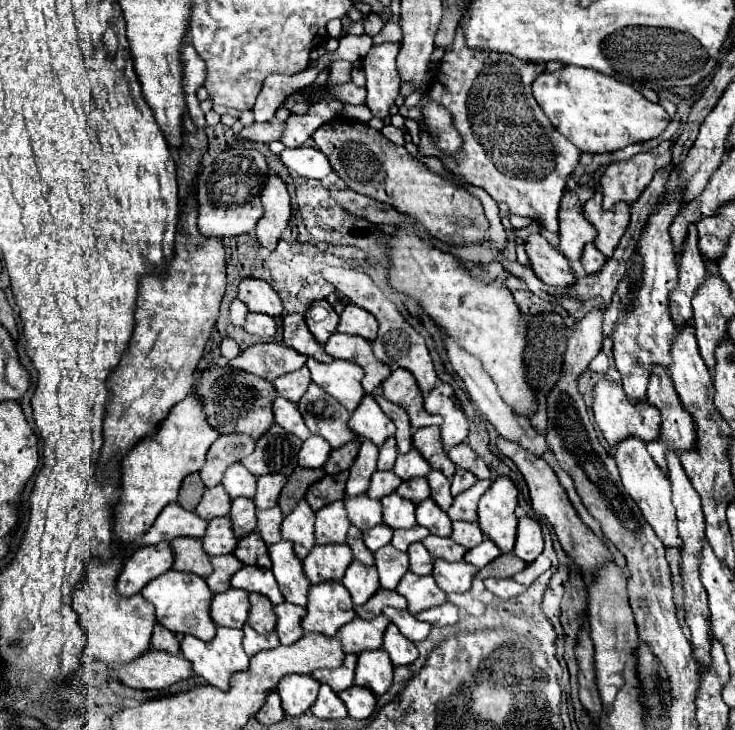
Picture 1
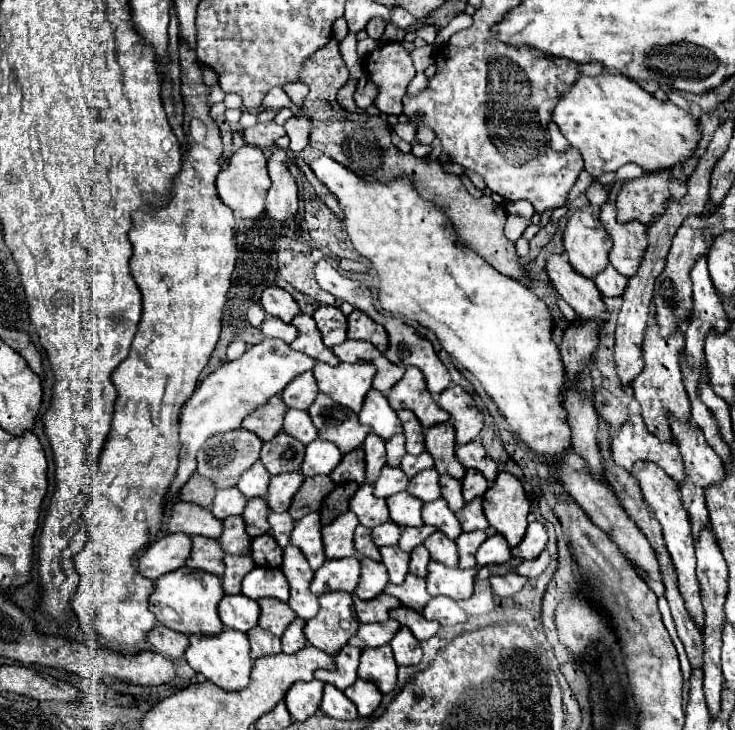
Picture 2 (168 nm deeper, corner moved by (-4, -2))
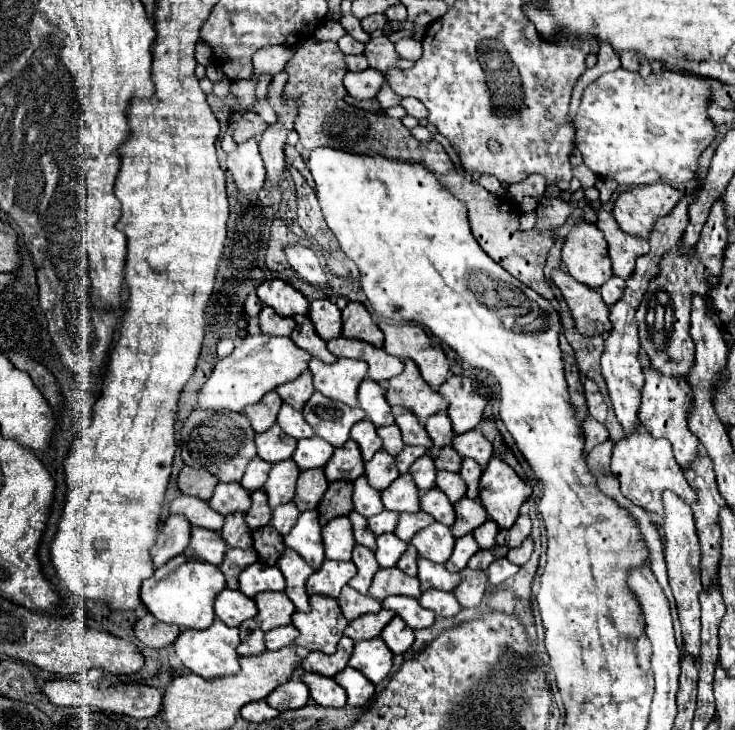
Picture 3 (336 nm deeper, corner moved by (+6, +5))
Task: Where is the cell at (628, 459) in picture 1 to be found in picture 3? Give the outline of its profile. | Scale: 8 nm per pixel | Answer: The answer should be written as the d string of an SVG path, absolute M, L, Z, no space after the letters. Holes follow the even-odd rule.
M665 491L663 495L663 503L665 503L665 521L663 521L663 529L665 529L665 561L667 561L667 573L669 573L669 585L673 589L675 601L677 601L677 611L679 611L679 621L681 621L681 629L683 629L683 641L685 641L685 651L691 657L699 657L699 647L701 647L701 639L699 639L699 593L703 589L701 585L701 545L699 545L699 537L695 531L695 521L693 521L693 511L691 507L677 499L677 495L673 495L671 491Z

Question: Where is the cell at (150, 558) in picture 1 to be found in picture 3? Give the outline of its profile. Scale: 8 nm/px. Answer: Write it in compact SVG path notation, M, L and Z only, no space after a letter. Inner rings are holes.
M169 515L159 531L155 547L151 549L153 565L161 567L169 559L181 555L189 545L189 537L191 537L191 523L183 515Z

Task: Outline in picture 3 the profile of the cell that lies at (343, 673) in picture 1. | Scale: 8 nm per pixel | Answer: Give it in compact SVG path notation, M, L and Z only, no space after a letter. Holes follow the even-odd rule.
M343 637L337 645L337 651L333 655L327 653L309 653L303 661L301 667L305 671L313 671L319 675L327 675L327 677L335 677L339 671L343 671L347 667L347 661L353 653L353 641L349 637Z

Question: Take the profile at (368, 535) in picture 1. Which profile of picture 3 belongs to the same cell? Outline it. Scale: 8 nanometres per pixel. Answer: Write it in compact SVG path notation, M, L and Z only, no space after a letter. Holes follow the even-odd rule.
M381 511L379 515L369 517L369 527L375 535L383 535L383 533L391 533L399 523L399 513L395 511Z

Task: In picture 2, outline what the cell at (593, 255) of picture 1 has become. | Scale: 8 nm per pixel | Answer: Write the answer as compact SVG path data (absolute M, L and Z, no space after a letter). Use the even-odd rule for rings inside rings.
M611 264L603 272L599 272L593 282L603 296L621 296L627 286L627 278L619 274Z

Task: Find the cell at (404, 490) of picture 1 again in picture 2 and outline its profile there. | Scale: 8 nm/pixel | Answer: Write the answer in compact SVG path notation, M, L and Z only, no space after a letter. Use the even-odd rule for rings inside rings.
M435 468L431 470L423 470L419 474L415 474L411 480L409 480L409 486L407 486L407 492L415 498L419 498L421 502L433 502L441 496L441 490L439 490L439 474Z

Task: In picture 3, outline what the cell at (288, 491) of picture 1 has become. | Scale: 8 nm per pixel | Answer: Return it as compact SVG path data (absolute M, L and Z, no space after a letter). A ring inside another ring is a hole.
M313 469L313 471L303 471L297 481L297 495L295 495L295 505L299 511L311 511L317 509L323 493L327 491L329 481L325 479L323 469Z

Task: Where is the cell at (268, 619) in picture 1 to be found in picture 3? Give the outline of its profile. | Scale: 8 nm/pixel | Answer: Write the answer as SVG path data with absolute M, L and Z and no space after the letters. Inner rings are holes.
M259 593L255 597L257 609L259 613L255 615L257 625L263 631L271 631L275 627L283 627L291 623L291 615L295 613L295 605L291 603L291 599L285 593Z

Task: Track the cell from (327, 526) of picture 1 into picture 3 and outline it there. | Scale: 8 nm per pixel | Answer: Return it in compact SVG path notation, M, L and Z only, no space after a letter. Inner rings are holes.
M337 517L323 527L323 543L327 559L335 561L349 561L351 551L355 547L353 527L347 517Z

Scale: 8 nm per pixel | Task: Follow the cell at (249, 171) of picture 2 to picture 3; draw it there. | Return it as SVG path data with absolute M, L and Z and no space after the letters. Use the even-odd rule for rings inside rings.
M257 139L241 143L233 153L227 155L227 169L231 171L239 191L253 193L259 191L265 183L265 165L259 155Z

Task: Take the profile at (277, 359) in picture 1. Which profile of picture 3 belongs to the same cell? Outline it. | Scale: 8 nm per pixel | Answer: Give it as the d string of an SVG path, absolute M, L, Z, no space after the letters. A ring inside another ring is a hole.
M249 335L245 337L229 357L221 359L209 381L199 391L199 407L203 409L229 409L229 411L243 411L247 405L257 403L265 393L273 391L275 387L295 381L297 375L307 371L311 355L299 349L291 337L275 337L275 335Z

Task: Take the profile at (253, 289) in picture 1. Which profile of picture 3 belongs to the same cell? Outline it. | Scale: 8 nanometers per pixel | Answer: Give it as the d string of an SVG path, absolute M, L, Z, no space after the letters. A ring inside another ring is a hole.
M273 279L273 281L261 283L257 287L257 297L265 305L273 307L281 317L291 317L291 315L309 311L309 301L305 299L305 295L299 293L285 279Z

